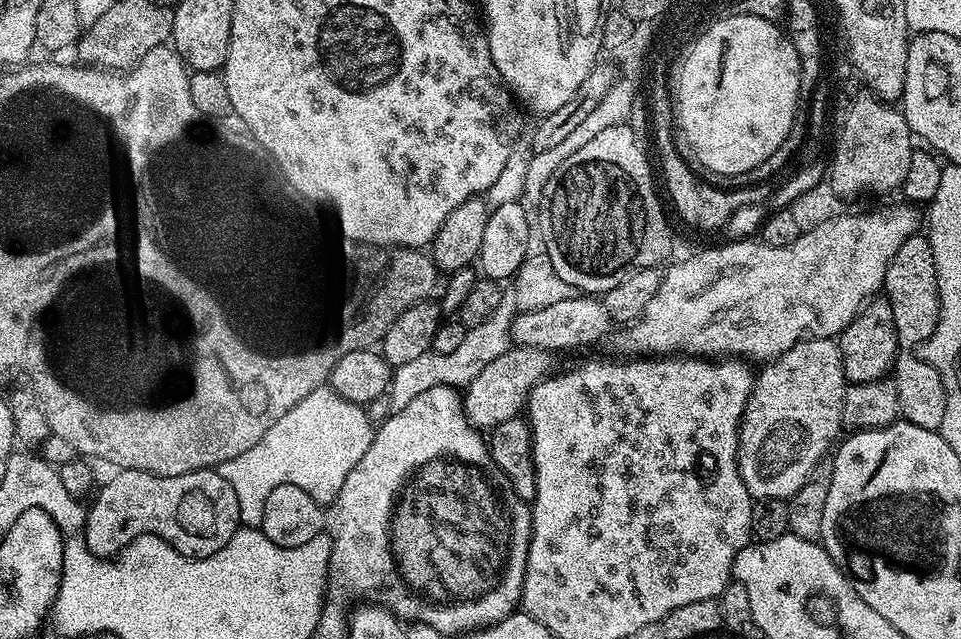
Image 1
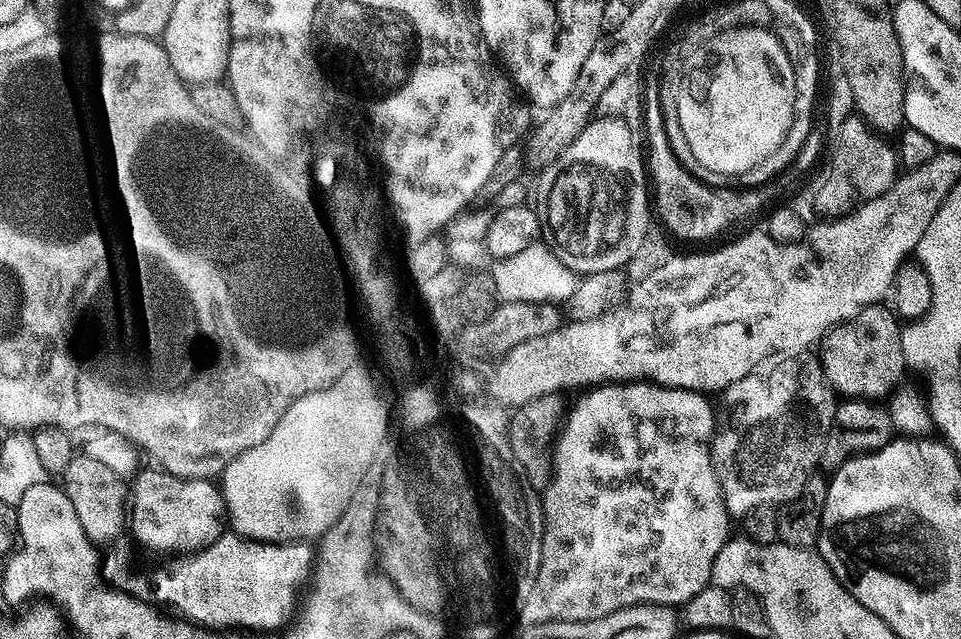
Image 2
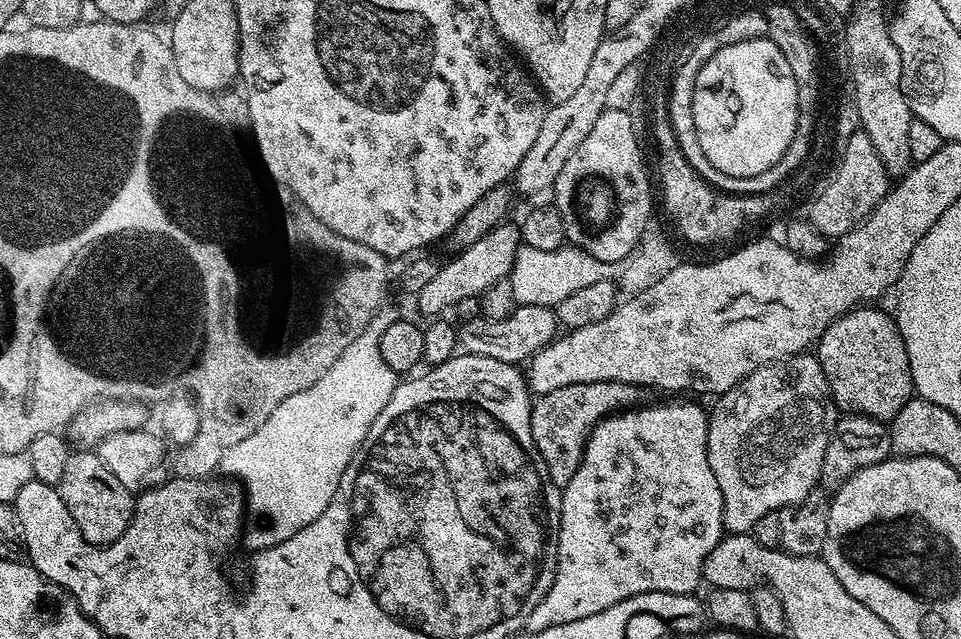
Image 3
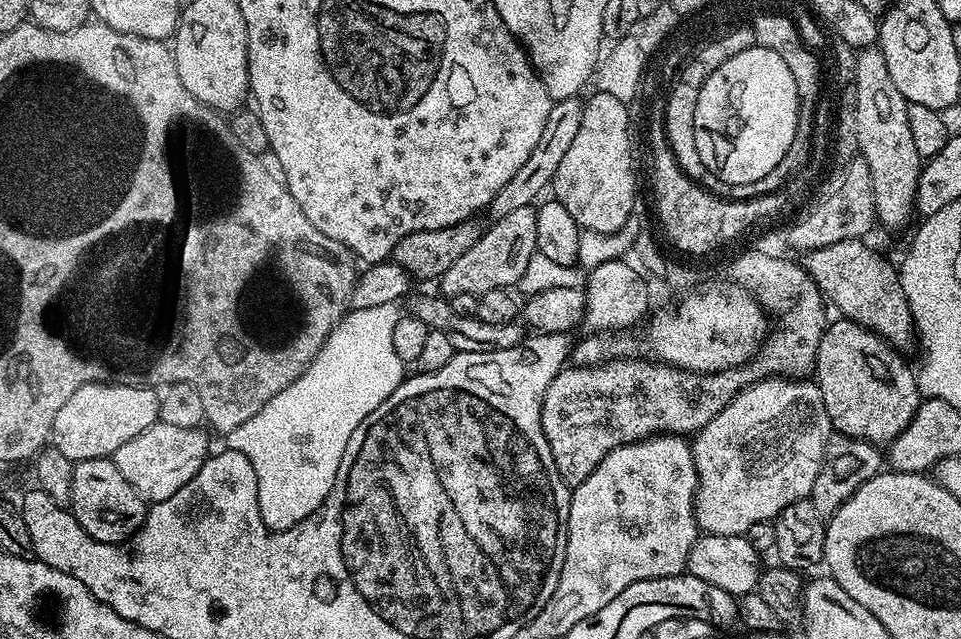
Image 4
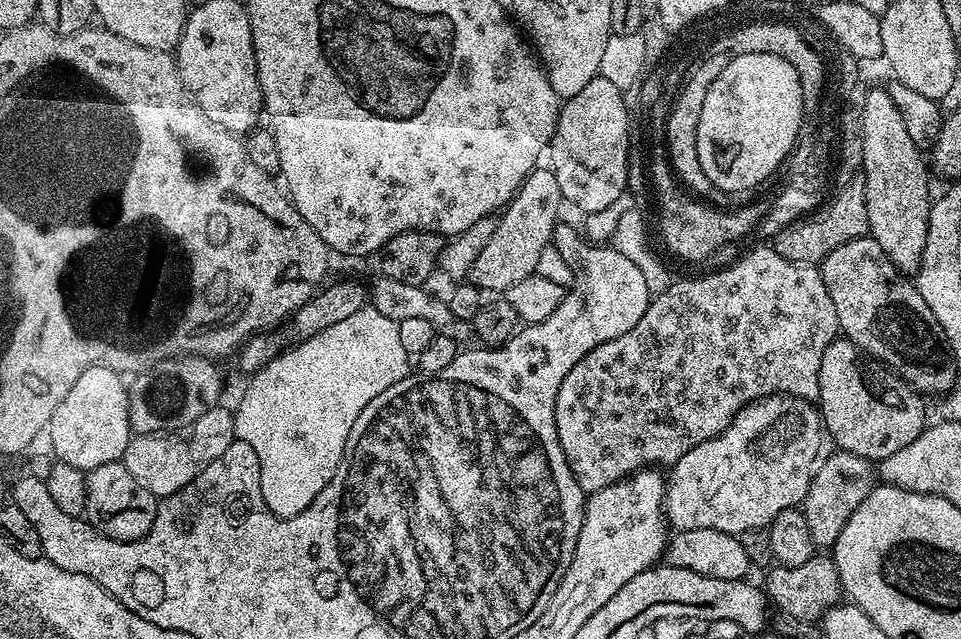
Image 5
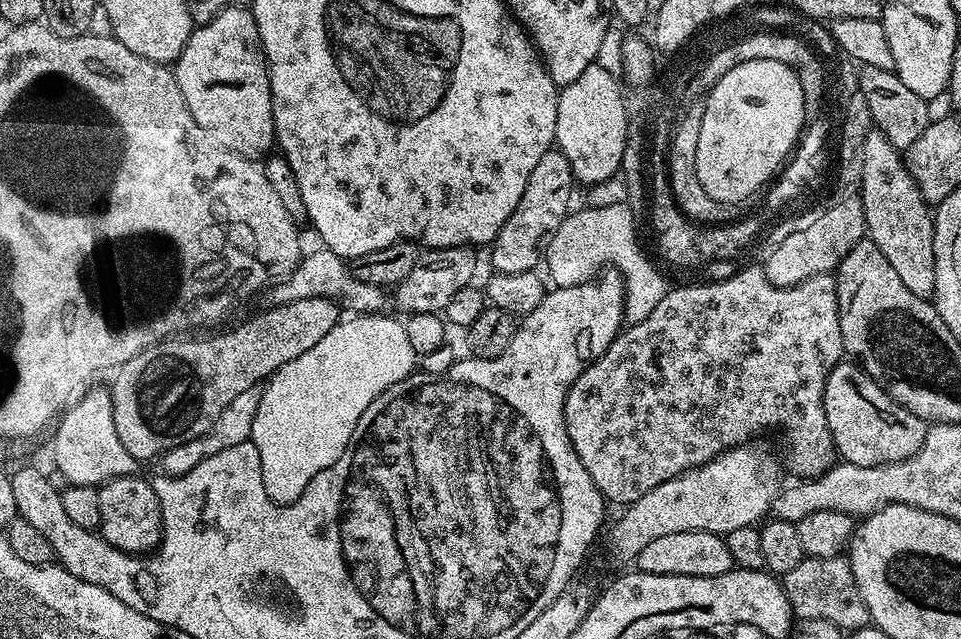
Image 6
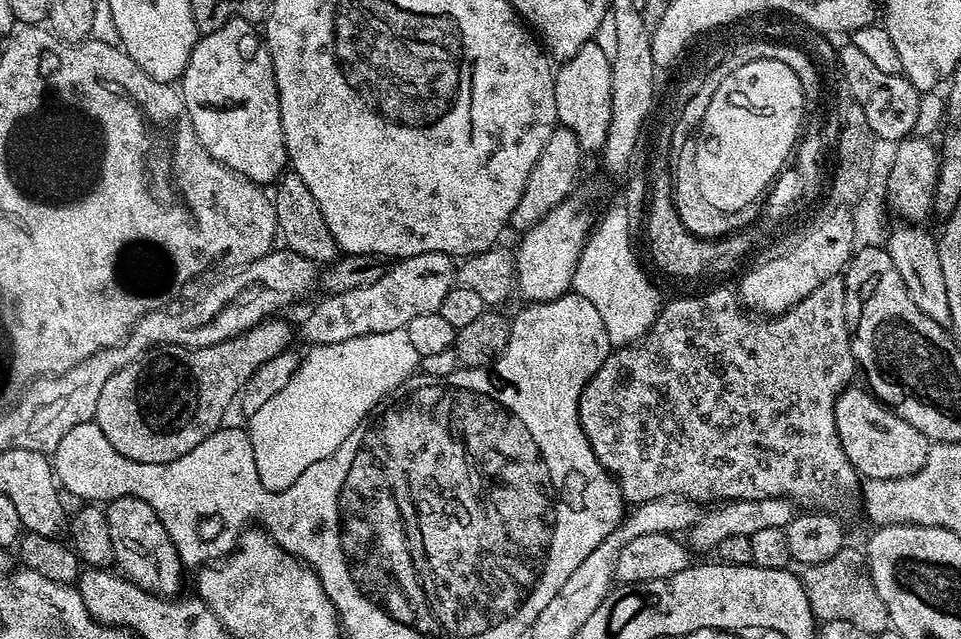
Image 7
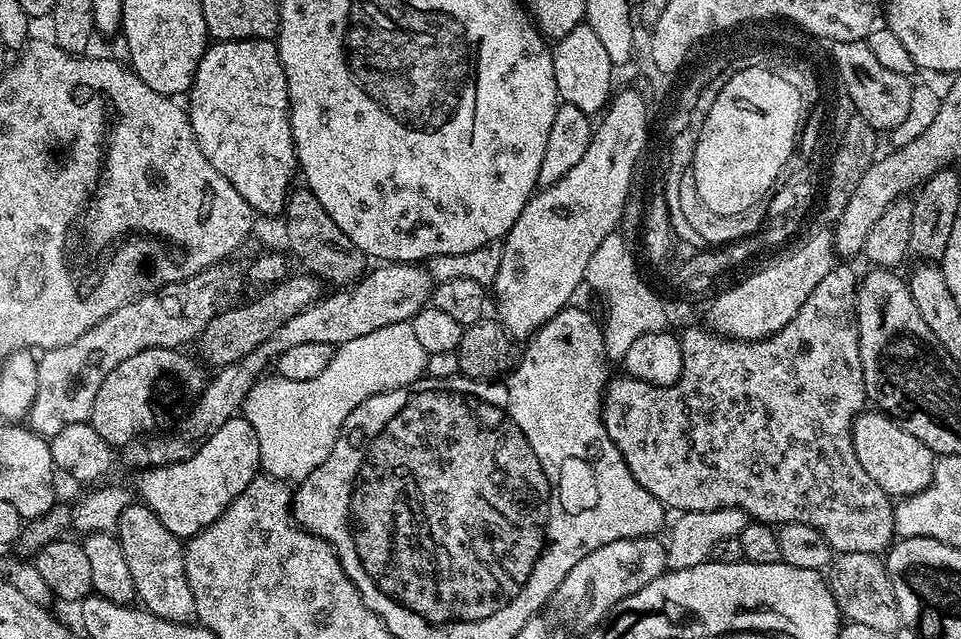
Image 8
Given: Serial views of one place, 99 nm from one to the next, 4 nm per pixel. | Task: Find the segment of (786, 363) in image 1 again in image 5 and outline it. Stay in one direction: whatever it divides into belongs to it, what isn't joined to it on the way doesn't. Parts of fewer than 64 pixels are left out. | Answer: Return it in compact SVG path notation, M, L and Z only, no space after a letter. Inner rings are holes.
M787 394L764 396L761 400L755 400L735 416L730 426L722 430L722 434L686 450L686 454L682 454L682 458L671 465L664 490L667 523L677 532L722 530L739 534L755 528L767 529L782 510L803 505L812 473L821 455L820 436L824 435L824 422L820 419L819 407L812 400Z

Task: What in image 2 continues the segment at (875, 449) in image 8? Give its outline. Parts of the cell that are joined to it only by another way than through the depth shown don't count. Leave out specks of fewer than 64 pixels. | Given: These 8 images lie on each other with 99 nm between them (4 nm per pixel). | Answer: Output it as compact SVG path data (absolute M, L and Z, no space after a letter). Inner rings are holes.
M883 303L872 304L866 310L862 310L862 314L850 318L837 328L830 329L818 345L818 359L824 368L828 383L841 397L880 402L890 397L905 377L903 374L906 373L906 365L900 337L902 324L891 307L884 307Z

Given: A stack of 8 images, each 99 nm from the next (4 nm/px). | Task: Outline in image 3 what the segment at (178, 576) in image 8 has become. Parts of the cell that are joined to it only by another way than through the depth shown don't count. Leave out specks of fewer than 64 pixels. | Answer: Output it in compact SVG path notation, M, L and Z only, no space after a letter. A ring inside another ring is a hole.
M73 451L66 458L66 467L64 467L62 478L58 485L60 497L62 502L66 502L66 510L70 510L70 518L74 518L78 530L82 530L82 538L86 538L88 544L113 544L115 540L122 538L122 534L128 529L132 521L133 493L128 492L126 486L122 486L122 482L118 482L118 478L114 478L114 474L110 474L110 470L106 467L106 462L102 462L102 458L98 458L95 451L76 451Z

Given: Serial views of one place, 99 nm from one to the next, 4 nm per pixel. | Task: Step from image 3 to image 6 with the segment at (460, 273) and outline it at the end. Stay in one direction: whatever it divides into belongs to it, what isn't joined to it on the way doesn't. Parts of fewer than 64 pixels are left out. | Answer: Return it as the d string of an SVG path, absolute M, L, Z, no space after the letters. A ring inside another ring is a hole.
M553 147L546 154L542 154L530 173L530 182L526 182L526 190L522 190L522 198L518 206L514 206L514 214L498 230L495 240L490 245L492 251L492 264L496 272L506 274L522 274L531 272L544 259L544 251L548 248L550 238L562 226L562 222L568 216L572 200L572 188L574 181L570 162L566 162L566 154Z

